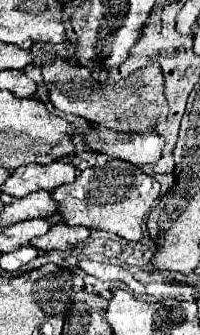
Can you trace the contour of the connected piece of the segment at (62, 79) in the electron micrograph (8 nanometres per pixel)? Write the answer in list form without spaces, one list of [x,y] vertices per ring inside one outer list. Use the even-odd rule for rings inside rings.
[[[47,57],[43,61],[43,79],[49,89],[51,103],[65,113],[81,115],[91,123],[121,131],[121,133],[141,133],[151,131],[157,123],[167,119],[169,105],[165,97],[165,75],[157,61],[149,61],[143,69],[133,71],[127,79],[115,83],[99,83],[91,73],[61,57]]]

